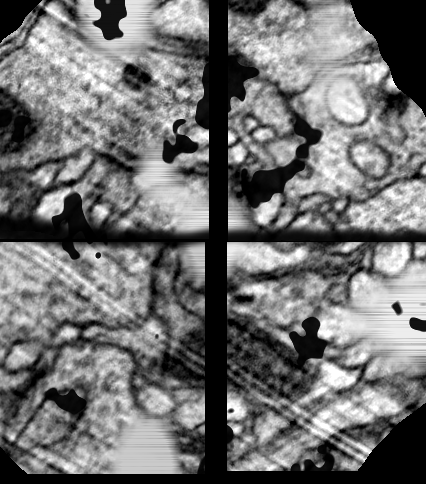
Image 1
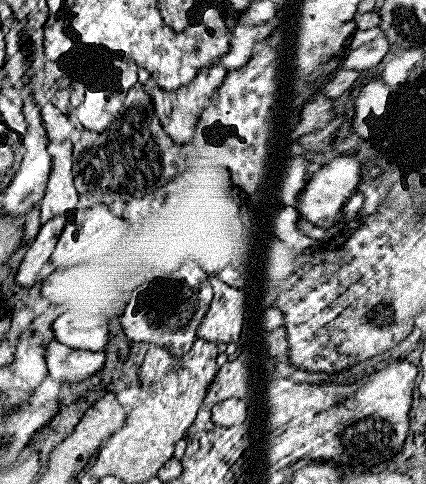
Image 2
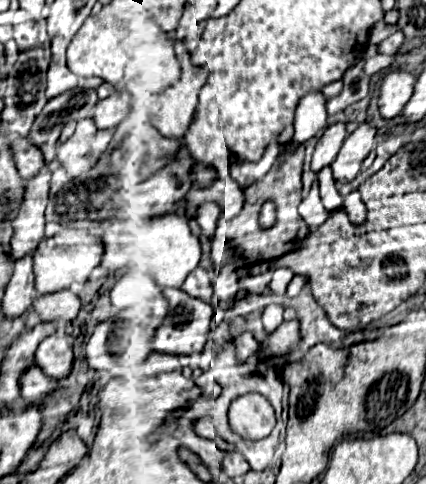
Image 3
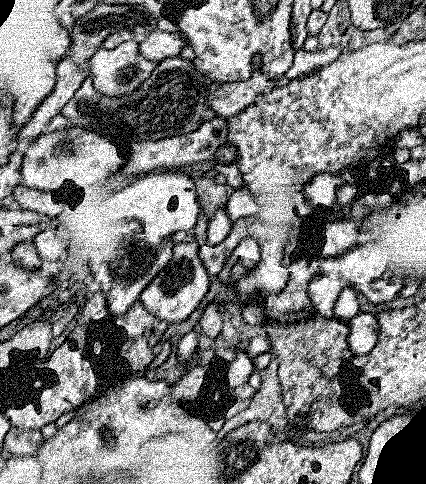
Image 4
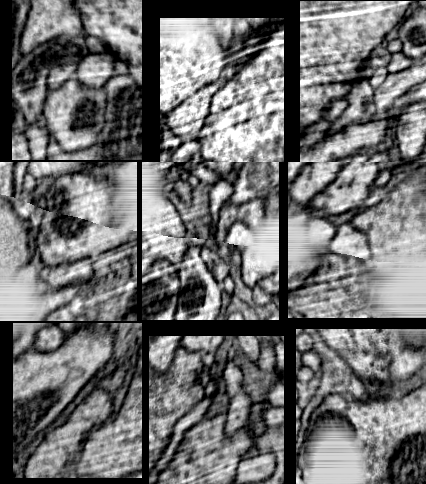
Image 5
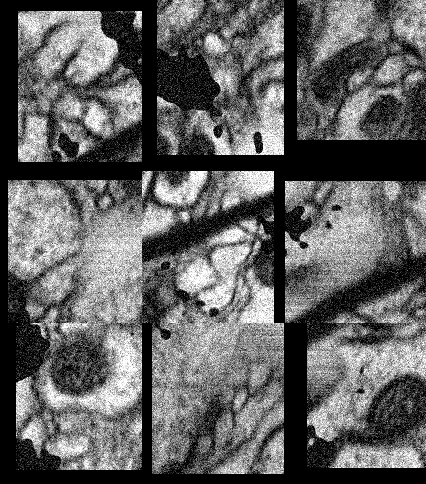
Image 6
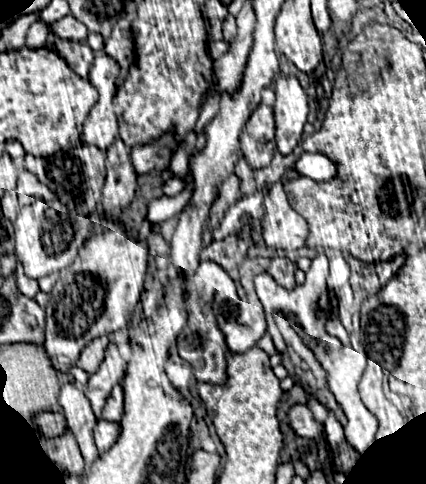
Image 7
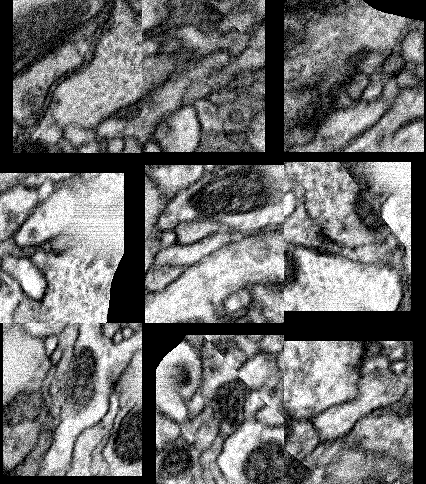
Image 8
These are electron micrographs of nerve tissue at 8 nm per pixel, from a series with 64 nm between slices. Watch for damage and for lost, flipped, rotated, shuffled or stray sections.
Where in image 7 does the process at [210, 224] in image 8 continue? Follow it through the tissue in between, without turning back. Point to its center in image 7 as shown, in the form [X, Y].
[93, 356]

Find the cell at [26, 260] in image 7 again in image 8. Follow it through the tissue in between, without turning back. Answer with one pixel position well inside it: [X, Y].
[259, 460]

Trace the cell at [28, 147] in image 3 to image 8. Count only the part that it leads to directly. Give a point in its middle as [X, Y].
[170, 405]

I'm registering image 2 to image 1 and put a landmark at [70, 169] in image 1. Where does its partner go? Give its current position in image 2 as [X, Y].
[356, 214]

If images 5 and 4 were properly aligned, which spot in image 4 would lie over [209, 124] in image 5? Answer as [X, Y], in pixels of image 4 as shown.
[250, 112]

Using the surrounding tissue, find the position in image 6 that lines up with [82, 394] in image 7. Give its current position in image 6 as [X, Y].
[42, 439]

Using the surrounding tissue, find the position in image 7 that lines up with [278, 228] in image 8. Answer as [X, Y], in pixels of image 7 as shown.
[139, 299]

